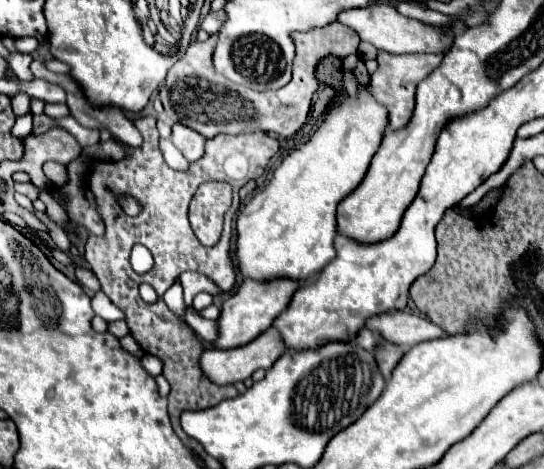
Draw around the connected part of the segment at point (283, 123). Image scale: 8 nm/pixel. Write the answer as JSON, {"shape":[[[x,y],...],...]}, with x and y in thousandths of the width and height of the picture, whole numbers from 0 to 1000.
{"shape":[[[610,45],[588,62],[548,70],[544,92],[544,122],[537,147],[537,173],[507,194],[463,194],[445,181],[426,181],[426,173],[412,168],[408,160],[393,160],[390,143],[390,104],[397,92],[397,75],[382,79],[379,87],[353,87],[338,122],[309,151],[305,177],[294,190],[294,211],[301,224],[305,245],[349,275],[364,279],[375,292],[393,292],[401,284],[463,284],[463,279],[489,279],[507,284],[518,292],[537,292],[563,258],[570,237],[570,215],[577,194],[585,190],[585,173],[577,164],[581,134],[599,122],[636,122],[643,113],[658,113],[662,79],[643,58],[629,53],[625,45]]]}

